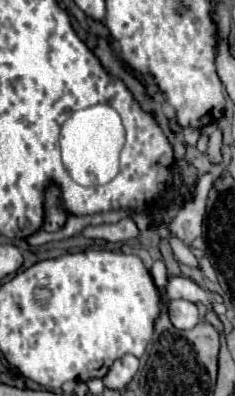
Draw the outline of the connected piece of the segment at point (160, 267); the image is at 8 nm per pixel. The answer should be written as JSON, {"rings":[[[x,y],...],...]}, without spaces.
{"rings":[[[162,260],[154,262],[154,266],[152,266],[152,278],[154,278],[154,282],[156,282],[158,288],[162,288],[166,284],[168,274],[166,274],[166,264]]]}

